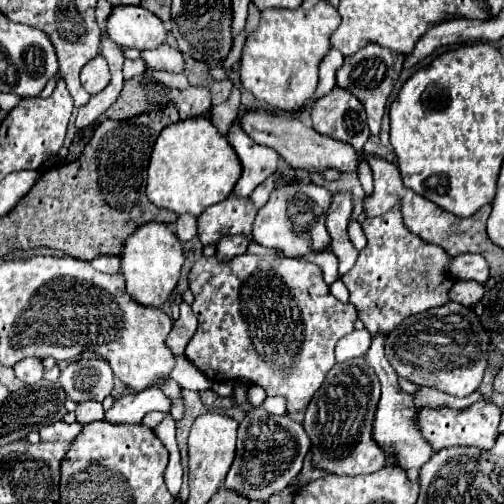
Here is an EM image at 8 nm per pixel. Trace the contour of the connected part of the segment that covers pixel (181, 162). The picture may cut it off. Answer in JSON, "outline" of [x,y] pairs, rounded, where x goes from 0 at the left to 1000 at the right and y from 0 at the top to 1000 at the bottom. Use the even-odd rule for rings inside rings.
{"outline":[[[397,230],[349,242],[321,258],[294,325],[290,389],[313,413],[397,429],[413,409],[433,405],[460,381],[468,353],[476,353],[476,317],[468,313],[468,302],[417,234]]]}

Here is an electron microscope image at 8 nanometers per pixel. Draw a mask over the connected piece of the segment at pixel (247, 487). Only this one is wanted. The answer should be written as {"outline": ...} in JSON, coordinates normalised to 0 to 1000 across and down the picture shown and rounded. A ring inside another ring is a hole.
{"outline":[[[496,766],[488,778],[488,794],[496,813],[488,817],[480,841],[472,845],[472,893],[468,913],[448,944],[448,968],[468,972],[496,992],[532,992],[544,976],[567,968],[599,933],[603,905],[615,893],[615,869],[603,845],[571,825],[532,821],[520,806],[528,782],[520,766]],[[571,909],[571,925],[560,921]]]}

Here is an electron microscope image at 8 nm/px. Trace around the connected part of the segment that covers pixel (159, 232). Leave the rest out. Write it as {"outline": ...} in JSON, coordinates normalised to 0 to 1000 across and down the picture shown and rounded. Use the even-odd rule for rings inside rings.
{"outline":[[[317,440],[286,444],[250,476],[242,496],[238,540],[250,552],[250,579],[262,587],[262,595],[278,599],[282,607],[317,611],[345,579],[357,552],[361,524],[365,524],[361,484],[345,468],[341,452]]]}

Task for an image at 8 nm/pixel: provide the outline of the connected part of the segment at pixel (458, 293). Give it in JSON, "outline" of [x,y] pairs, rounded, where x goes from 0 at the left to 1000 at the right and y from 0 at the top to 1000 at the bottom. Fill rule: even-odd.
{"outline":[[[905,556],[893,571],[893,595],[897,599],[913,599],[929,611],[937,611],[960,583],[960,567],[956,563],[944,563],[944,560],[917,560],[917,556]]]}

